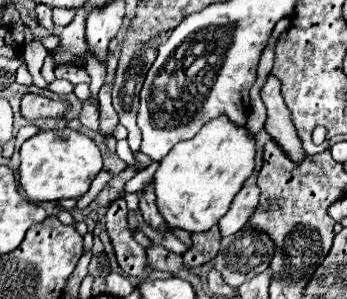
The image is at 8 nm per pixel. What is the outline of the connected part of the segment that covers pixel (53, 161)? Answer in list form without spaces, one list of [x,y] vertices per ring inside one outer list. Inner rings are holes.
[[[74,129],[38,131],[20,147],[20,183],[30,201],[60,201],[64,197],[82,197],[98,171],[102,169],[102,157],[96,143]]]

